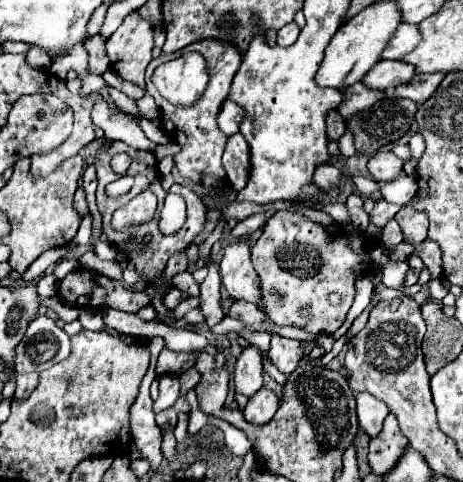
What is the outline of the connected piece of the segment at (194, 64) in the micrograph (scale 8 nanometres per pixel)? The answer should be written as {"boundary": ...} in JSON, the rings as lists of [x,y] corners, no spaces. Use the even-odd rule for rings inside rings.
{"boundary":[[[196,52],[182,54],[172,62],[160,64],[151,79],[160,94],[170,103],[190,106],[208,86],[206,60]]]}

